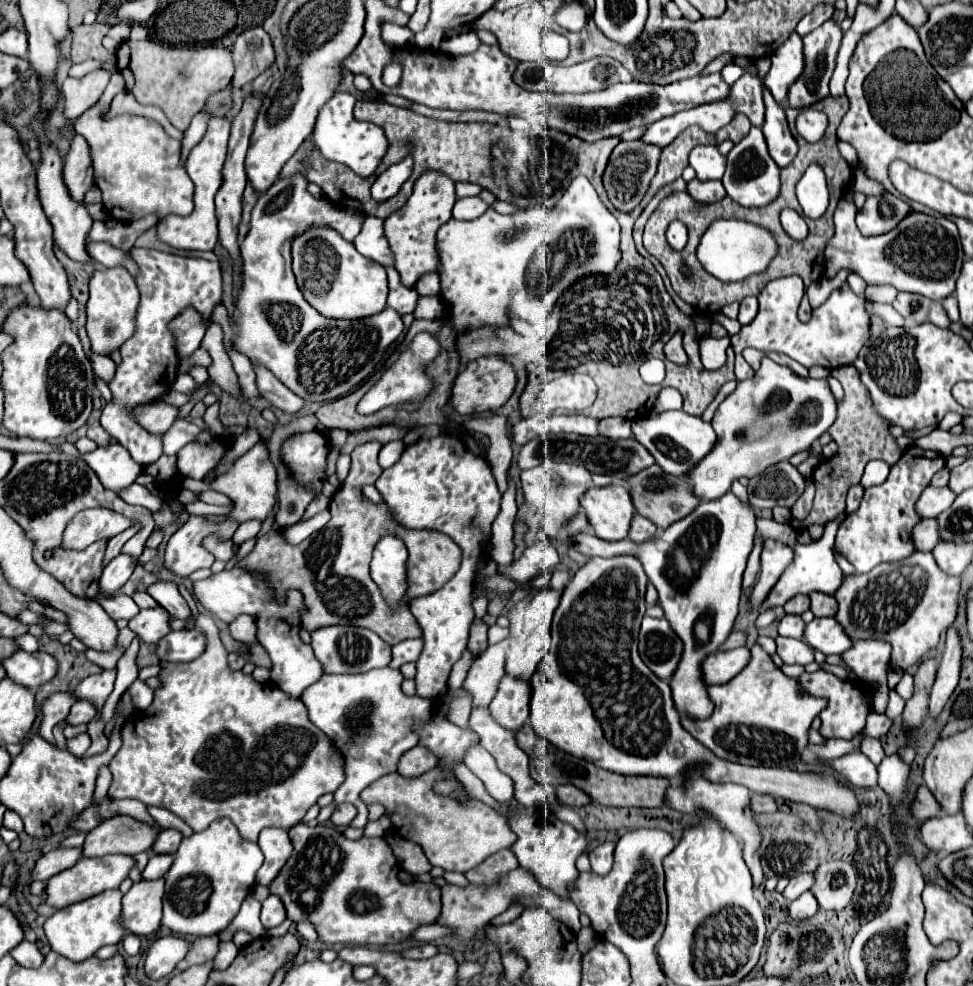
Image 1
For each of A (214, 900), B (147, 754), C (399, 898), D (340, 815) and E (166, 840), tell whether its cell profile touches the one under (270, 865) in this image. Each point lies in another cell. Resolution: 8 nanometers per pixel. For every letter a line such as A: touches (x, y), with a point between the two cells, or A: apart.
A: touches (261, 863)
B: touches (267, 827)
C: touches (287, 859)
D: apart
E: apart

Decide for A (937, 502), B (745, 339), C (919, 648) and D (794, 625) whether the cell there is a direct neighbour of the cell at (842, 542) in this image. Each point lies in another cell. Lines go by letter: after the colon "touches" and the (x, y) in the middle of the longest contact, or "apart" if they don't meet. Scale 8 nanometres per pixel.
A: touches (918, 500)
B: apart
C: touches (884, 562)
D: apart

